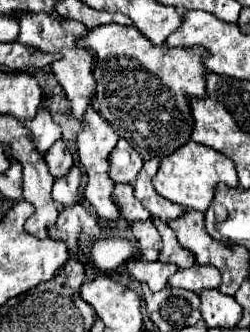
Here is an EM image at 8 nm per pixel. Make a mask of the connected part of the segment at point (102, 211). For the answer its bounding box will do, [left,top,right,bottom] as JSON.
[76,107,120,221]

